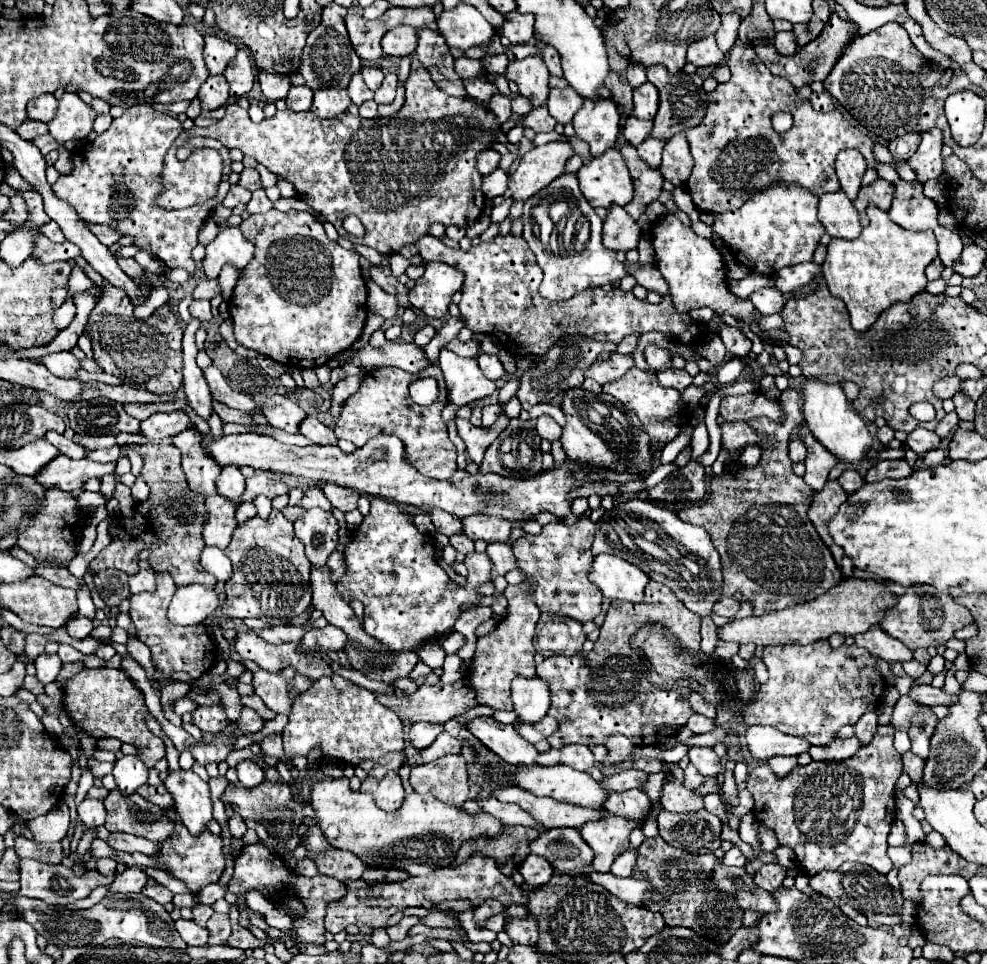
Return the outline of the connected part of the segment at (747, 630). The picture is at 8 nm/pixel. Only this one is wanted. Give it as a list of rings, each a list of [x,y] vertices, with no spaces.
[[[844,578],[840,584],[818,596],[816,600],[794,604],[784,610],[766,612],[762,616],[748,616],[748,618],[734,618],[726,626],[718,628],[718,638],[724,642],[738,642],[738,644],[812,644],[822,638],[830,638],[834,632],[844,636],[854,636],[866,632],[872,624],[878,624],[884,616],[884,610],[896,604],[896,596],[878,580],[872,578]]]

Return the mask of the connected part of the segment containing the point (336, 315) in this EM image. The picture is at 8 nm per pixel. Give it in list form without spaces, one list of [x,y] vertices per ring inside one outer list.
[[[276,208],[268,210],[268,212],[262,212],[262,214],[252,214],[248,216],[242,224],[240,224],[240,230],[244,232],[244,236],[254,242],[256,246],[256,254],[254,254],[254,260],[242,270],[242,276],[238,278],[238,284],[234,288],[234,294],[232,294],[232,300],[230,300],[230,314],[232,314],[232,322],[234,322],[234,336],[236,336],[236,342],[242,344],[244,348],[250,348],[250,350],[256,350],[258,354],[264,354],[264,356],[270,356],[272,360],[284,364],[284,366],[290,366],[290,368],[318,368],[322,364],[326,364],[330,358],[334,358],[336,354],[348,350],[362,334],[362,328],[364,328],[364,322],[366,322],[366,282],[362,278],[362,270],[360,270],[360,264],[358,264],[358,254],[356,252],[348,252],[344,250],[338,242],[332,242],[326,238],[324,234],[324,228],[322,228],[322,222],[316,220],[310,212],[298,212],[298,210],[288,210],[288,212],[280,212]]]

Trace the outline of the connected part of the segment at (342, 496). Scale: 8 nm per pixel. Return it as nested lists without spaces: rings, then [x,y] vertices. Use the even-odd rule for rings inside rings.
[[[318,482],[318,488],[324,492],[324,496],[332,502],[334,508],[338,508],[340,512],[350,512],[356,508],[356,502],[362,494],[356,494],[354,488],[346,488],[340,486],[336,482]]]

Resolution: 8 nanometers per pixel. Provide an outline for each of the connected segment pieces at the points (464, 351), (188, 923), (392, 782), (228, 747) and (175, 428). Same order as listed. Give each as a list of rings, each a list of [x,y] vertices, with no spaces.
[[[452,340],[448,344],[448,350],[452,350],[458,356],[468,356],[468,358],[476,358],[480,356],[480,342],[476,340],[468,340],[468,342],[460,342],[460,340]]]
[[[176,920],[176,930],[180,932],[182,940],[190,946],[204,946],[206,940],[208,940],[208,930],[206,928],[200,928],[194,920]]]
[[[388,772],[382,780],[376,778],[366,778],[360,786],[360,792],[368,792],[374,796],[374,802],[386,810],[386,812],[394,812],[396,808],[400,808],[402,800],[404,800],[404,788],[402,788],[402,780],[396,772]]]
[[[216,734],[216,740],[212,744],[204,742],[194,742],[190,746],[190,752],[194,754],[198,764],[208,764],[208,762],[222,762],[234,748],[234,734]]]
[[[176,410],[176,412],[160,412],[160,414],[152,414],[150,418],[142,420],[140,428],[142,434],[148,436],[150,440],[160,440],[166,436],[176,436],[178,432],[186,430],[192,426],[190,416],[184,410]]]

